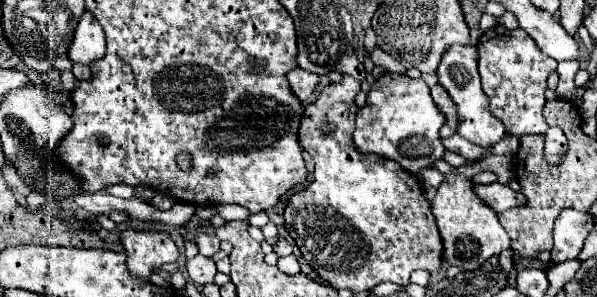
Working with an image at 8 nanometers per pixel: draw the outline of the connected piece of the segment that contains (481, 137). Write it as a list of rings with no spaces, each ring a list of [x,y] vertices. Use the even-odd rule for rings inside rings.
[[[451,45],[441,57],[441,63],[437,67],[437,77],[439,77],[439,85],[443,85],[447,89],[447,93],[451,95],[451,99],[457,105],[459,135],[481,147],[495,145],[505,135],[505,127],[501,125],[501,121],[497,121],[497,117],[493,117],[493,113],[489,109],[489,97],[481,89],[481,79],[479,79],[479,71],[477,71],[477,47]]]

